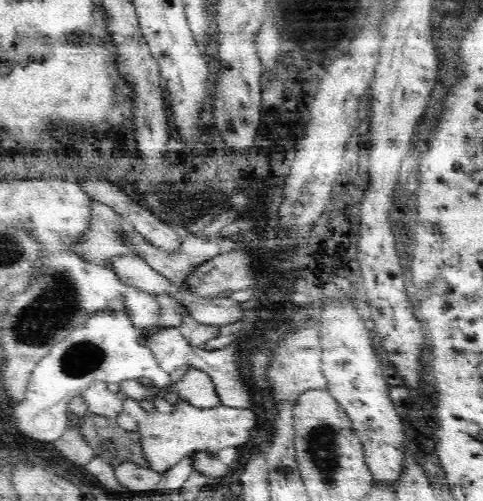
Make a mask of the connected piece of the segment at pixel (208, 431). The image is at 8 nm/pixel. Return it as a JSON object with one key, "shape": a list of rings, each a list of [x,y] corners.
{"shape":[[[130,397],[123,399],[123,411],[137,422],[143,457],[148,468],[157,473],[164,473],[177,465],[183,457],[191,452],[207,452],[217,455],[220,449],[239,447],[249,441],[251,430],[258,421],[253,410],[232,408],[219,404],[217,407],[199,409],[187,400],[179,398],[173,413],[163,415],[159,412],[148,413],[141,408],[139,401]]]}

